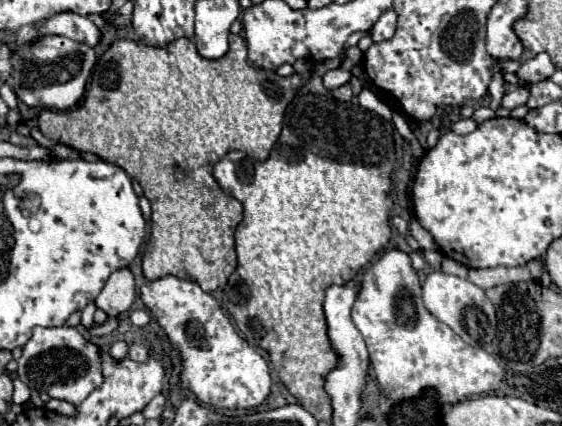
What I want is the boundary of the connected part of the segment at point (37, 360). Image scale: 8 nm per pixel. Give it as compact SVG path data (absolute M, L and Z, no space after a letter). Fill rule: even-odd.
M37 326L31 340L23 346L23 354L17 360L17 376L29 388L37 392L47 392L51 398L67 400L73 406L79 406L99 384L103 384L101 374L101 348L85 338L85 334L71 326Z

